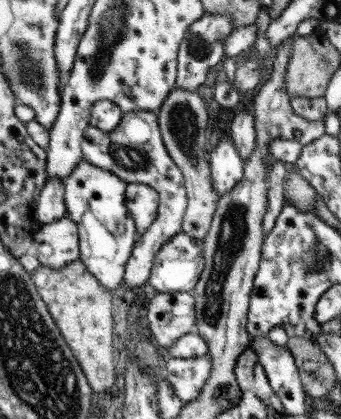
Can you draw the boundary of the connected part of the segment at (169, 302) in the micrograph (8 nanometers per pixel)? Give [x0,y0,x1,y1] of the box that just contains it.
[146,292,196,350]

